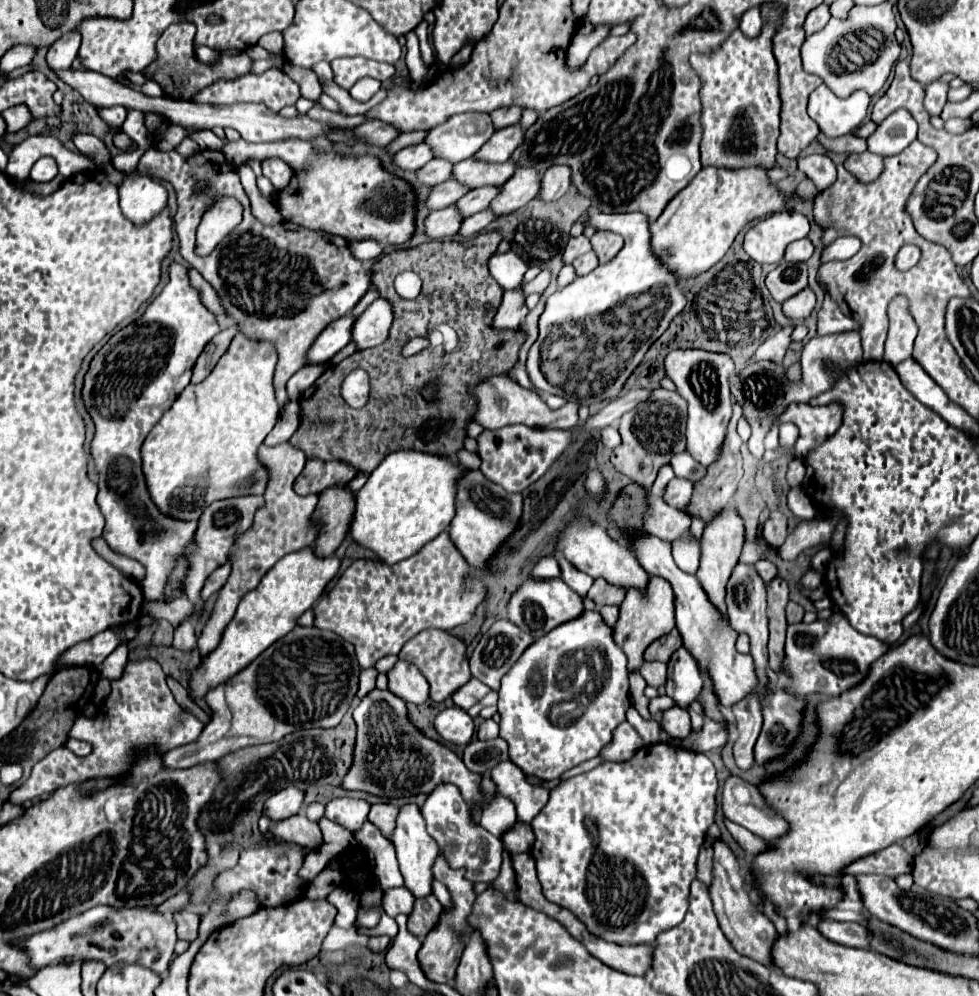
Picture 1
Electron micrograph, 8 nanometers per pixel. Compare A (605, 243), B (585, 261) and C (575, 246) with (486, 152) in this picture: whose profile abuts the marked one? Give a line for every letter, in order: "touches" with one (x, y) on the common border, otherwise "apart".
A: apart
B: apart
C: apart

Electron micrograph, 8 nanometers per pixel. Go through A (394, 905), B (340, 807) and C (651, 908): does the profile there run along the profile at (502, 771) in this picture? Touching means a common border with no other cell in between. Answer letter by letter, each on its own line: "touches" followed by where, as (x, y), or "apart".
A: apart
B: apart
C: touches (542, 808)

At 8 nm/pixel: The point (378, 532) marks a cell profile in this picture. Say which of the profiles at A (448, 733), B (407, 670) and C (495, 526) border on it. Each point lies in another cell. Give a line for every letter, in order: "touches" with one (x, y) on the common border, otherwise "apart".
A: apart
B: apart
C: touches (454, 499)

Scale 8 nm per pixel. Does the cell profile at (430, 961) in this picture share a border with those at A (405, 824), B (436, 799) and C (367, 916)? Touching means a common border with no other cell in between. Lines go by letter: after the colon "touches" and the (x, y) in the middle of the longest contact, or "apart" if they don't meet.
A: touches (432, 865)
B: touches (456, 868)
C: apart

